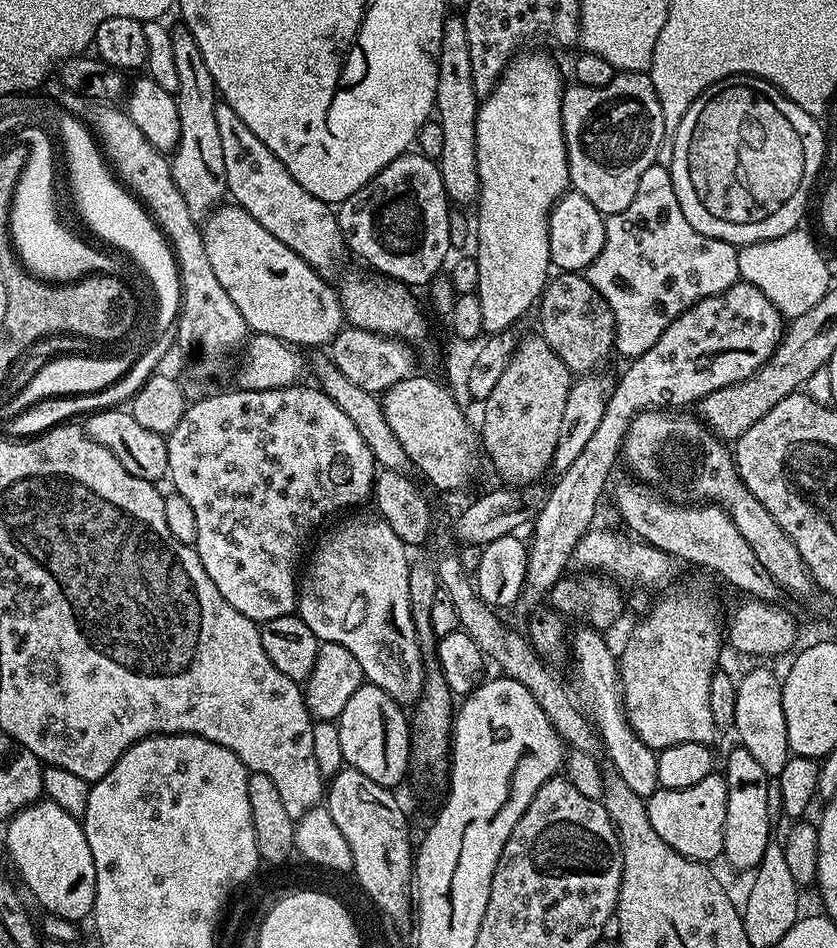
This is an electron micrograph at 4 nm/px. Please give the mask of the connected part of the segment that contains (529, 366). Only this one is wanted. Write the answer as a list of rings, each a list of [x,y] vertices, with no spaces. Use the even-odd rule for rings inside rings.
[[[533,334],[529,340],[521,339],[516,345],[516,353],[510,358],[502,378],[498,378],[498,386],[490,393],[490,398],[483,401],[484,425],[479,425],[478,432],[482,437],[482,448],[488,451],[492,459],[492,468],[501,476],[508,486],[532,486],[544,476],[544,471],[552,468],[554,450],[558,446],[558,429],[562,426],[562,414],[566,411],[566,398],[574,383],[573,373],[550,350],[544,337]]]

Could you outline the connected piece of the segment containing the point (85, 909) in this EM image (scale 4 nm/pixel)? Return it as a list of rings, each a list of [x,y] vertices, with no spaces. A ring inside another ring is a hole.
[[[49,798],[41,799],[39,802],[32,805],[30,808],[23,808],[17,816],[12,817],[11,820],[7,821],[6,828],[8,833],[5,834],[4,840],[8,843],[8,854],[12,858],[11,867],[17,868],[20,871],[19,879],[24,879],[23,887],[29,888],[32,891],[32,896],[37,900],[38,903],[44,907],[45,913],[57,916],[58,918],[66,918],[67,920],[75,920],[77,922],[83,921],[84,919],[91,917],[92,907],[94,906],[94,898],[96,897],[96,871],[94,870],[94,854],[90,854],[90,842],[86,842],[86,834],[84,833],[84,825],[79,819],[72,817],[66,812],[61,806],[58,806],[54,801]]]

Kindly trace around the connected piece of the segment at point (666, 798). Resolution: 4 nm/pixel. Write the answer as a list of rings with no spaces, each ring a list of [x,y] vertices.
[[[722,774],[707,776],[702,782],[694,782],[694,786],[682,790],[658,787],[646,803],[650,826],[654,826],[658,838],[662,838],[666,846],[691,860],[713,862],[721,859],[726,830],[726,778]]]

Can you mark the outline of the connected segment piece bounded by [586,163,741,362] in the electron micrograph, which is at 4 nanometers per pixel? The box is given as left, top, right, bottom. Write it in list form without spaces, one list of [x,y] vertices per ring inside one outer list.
[[[654,163],[642,178],[638,178],[638,194],[634,194],[634,202],[626,206],[618,214],[607,217],[606,242],[602,246],[602,254],[594,258],[594,262],[586,275],[590,286],[606,298],[616,323],[617,353],[625,356],[625,361],[637,360],[658,338],[662,338],[672,320],[677,320],[687,308],[692,307],[698,300],[708,296],[719,296],[740,279],[738,268],[737,245],[710,238],[706,234],[698,234],[690,222],[686,222],[686,214],[682,214],[682,206],[678,206],[678,194],[674,194],[674,182],[669,169]]]

